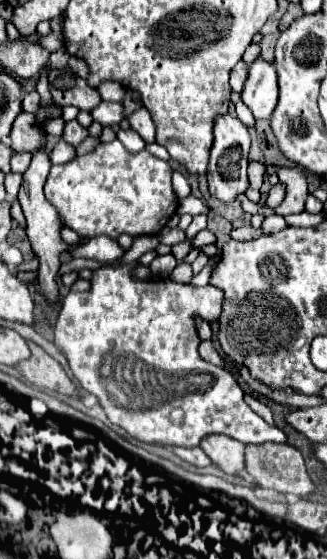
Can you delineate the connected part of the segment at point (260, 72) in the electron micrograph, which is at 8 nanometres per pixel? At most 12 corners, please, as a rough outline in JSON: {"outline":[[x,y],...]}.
{"outline":[[258,56],[248,68],[242,102],[256,120],[278,104],[274,64]]}

